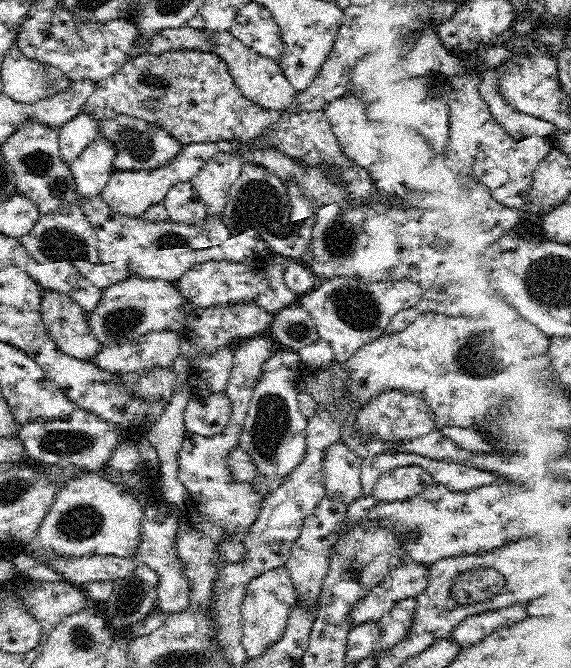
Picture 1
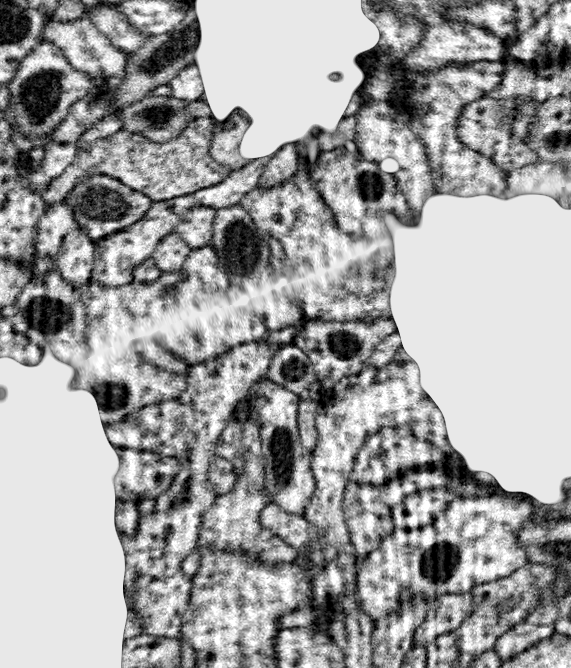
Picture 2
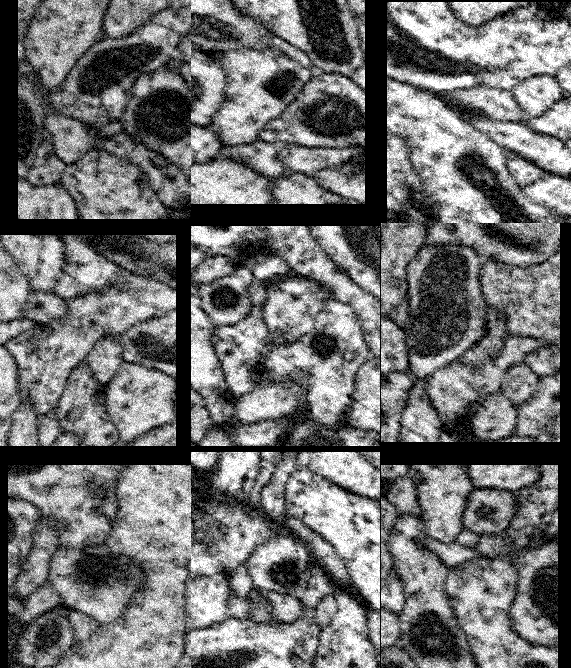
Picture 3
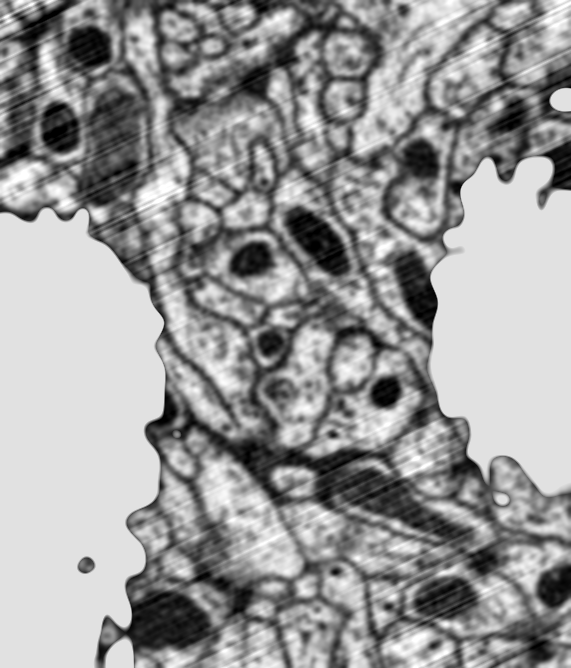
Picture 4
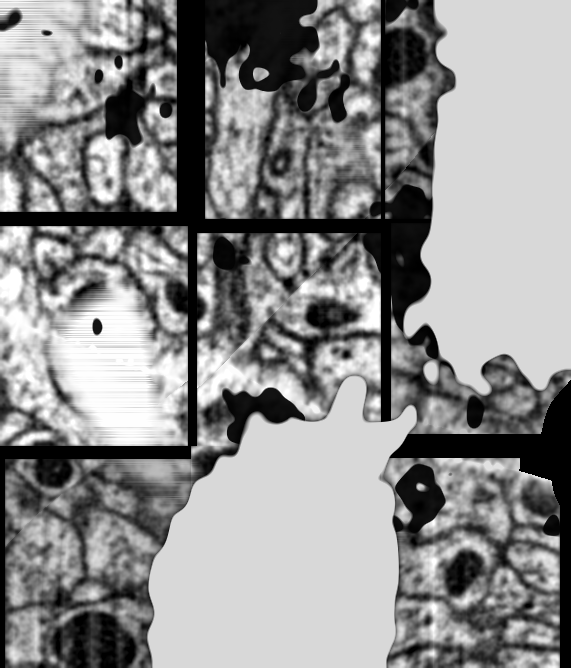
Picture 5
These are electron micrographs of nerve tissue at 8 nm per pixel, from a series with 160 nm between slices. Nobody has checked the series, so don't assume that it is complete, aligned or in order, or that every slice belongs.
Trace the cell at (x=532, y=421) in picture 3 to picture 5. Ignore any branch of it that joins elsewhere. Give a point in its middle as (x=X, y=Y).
(x=107, y=243)

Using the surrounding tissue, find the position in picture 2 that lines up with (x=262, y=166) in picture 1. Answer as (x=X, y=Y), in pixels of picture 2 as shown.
(x=238, y=206)

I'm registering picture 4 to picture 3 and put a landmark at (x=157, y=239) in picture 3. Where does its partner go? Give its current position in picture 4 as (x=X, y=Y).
(x=424, y=495)

